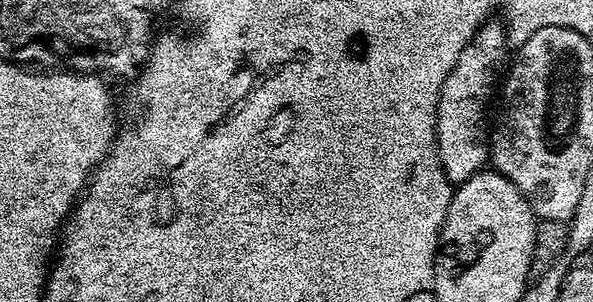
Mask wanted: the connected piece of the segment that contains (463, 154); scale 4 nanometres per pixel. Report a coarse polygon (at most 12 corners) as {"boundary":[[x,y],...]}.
{"boundary":[[489,20],[442,84],[436,147],[453,184],[489,165],[483,118],[509,58]]}

